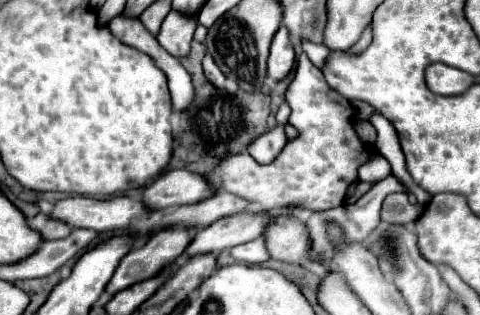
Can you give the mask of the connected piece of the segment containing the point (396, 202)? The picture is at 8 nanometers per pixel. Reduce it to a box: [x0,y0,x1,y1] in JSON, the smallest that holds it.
[382,193,420,223]

